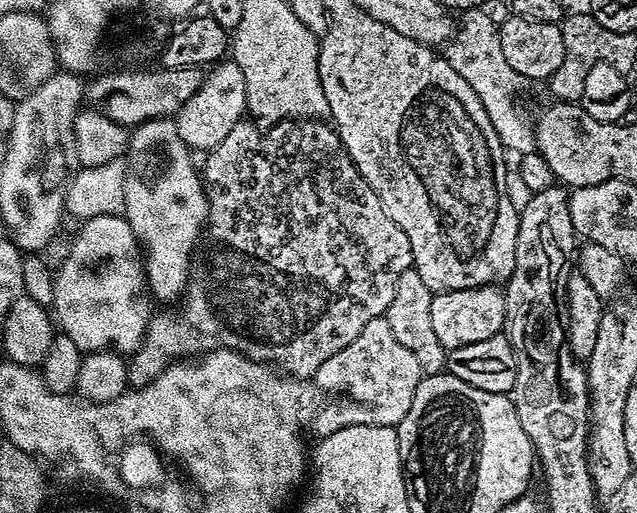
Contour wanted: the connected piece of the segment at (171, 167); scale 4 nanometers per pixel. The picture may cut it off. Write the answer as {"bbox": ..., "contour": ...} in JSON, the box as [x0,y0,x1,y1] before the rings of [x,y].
{"bbox":[123,118,209,299],"contour":[[[172,118],[151,119],[147,123],[142,123],[130,134],[129,151],[137,156],[134,157],[133,163],[131,159],[125,172],[123,217],[137,235],[138,244],[143,245],[143,266],[152,294],[156,298],[158,295],[161,299],[169,299],[177,294],[180,296],[191,278],[193,250],[201,239],[201,231],[203,239],[203,232],[207,227],[209,198],[205,195],[205,184],[198,168],[197,171],[193,168],[194,156],[190,148],[185,146],[185,142],[177,136]]]}

